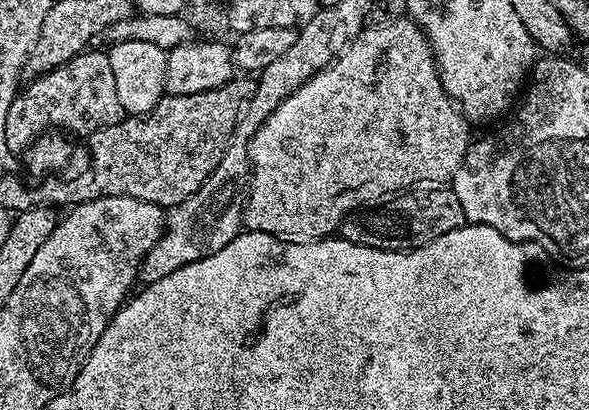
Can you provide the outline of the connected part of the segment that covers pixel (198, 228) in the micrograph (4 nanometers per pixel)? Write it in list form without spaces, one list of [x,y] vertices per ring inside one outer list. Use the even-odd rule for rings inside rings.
[[[239,140],[232,141],[227,147],[219,166],[211,174],[205,184],[189,200],[181,200],[181,204],[170,207],[166,211],[163,234],[153,244],[151,251],[143,258],[139,267],[138,281],[150,284],[169,276],[169,272],[177,272],[177,268],[185,268],[185,264],[193,264],[202,258],[213,256],[213,252],[221,252],[225,244],[229,244],[241,233],[245,223],[243,206],[231,206],[235,198],[235,189],[239,186],[239,177],[249,170],[249,150]]]

